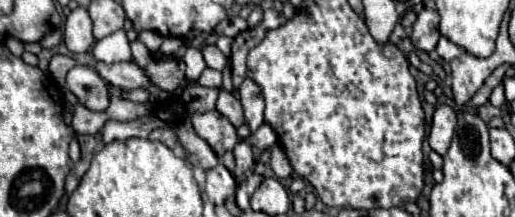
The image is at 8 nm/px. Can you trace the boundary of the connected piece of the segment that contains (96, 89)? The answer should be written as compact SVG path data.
M73 66L67 74L67 88L79 98L85 108L93 112L103 112L109 106L105 80L99 78L99 74L95 74L95 70L89 66Z

